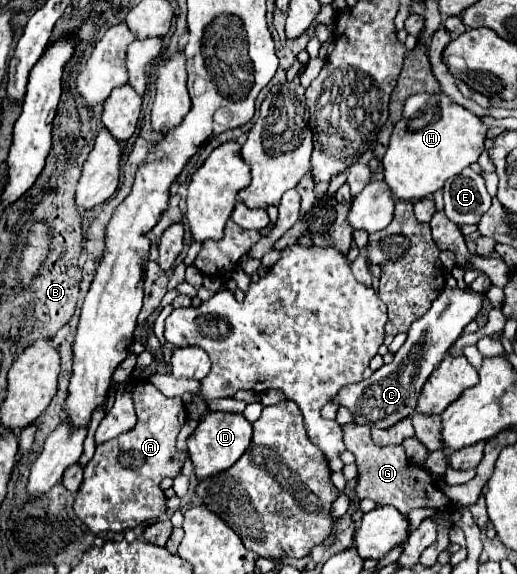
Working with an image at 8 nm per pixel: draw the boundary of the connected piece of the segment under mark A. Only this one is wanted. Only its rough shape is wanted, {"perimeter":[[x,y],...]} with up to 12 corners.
{"perimeter":[[134,382],[134,430],[98,444],[74,512],[96,534],[166,512],[182,398]]}

